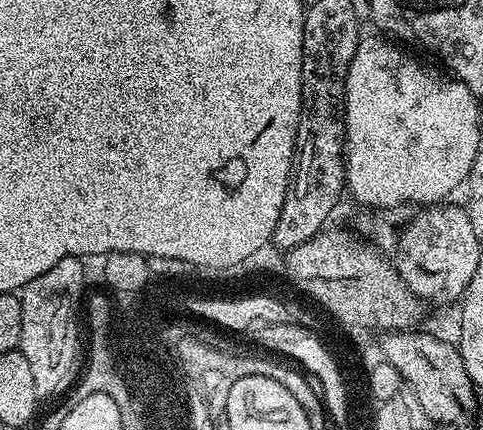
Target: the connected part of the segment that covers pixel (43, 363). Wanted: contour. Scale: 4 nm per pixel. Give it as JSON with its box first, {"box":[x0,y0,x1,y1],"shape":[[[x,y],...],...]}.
{"box":[21,256,88,398],"shape":[[[77,256],[60,258],[52,270],[44,270],[40,278],[32,278],[26,287],[21,289],[22,309],[24,310],[24,330],[22,331],[21,351],[24,358],[28,358],[28,366],[32,370],[32,379],[36,381],[36,394],[39,398],[46,396],[61,397],[70,391],[72,385],[79,379],[80,361],[84,356],[84,344],[78,341],[78,303],[83,303],[82,291],[88,285],[88,279],[81,268],[81,262]]]}

